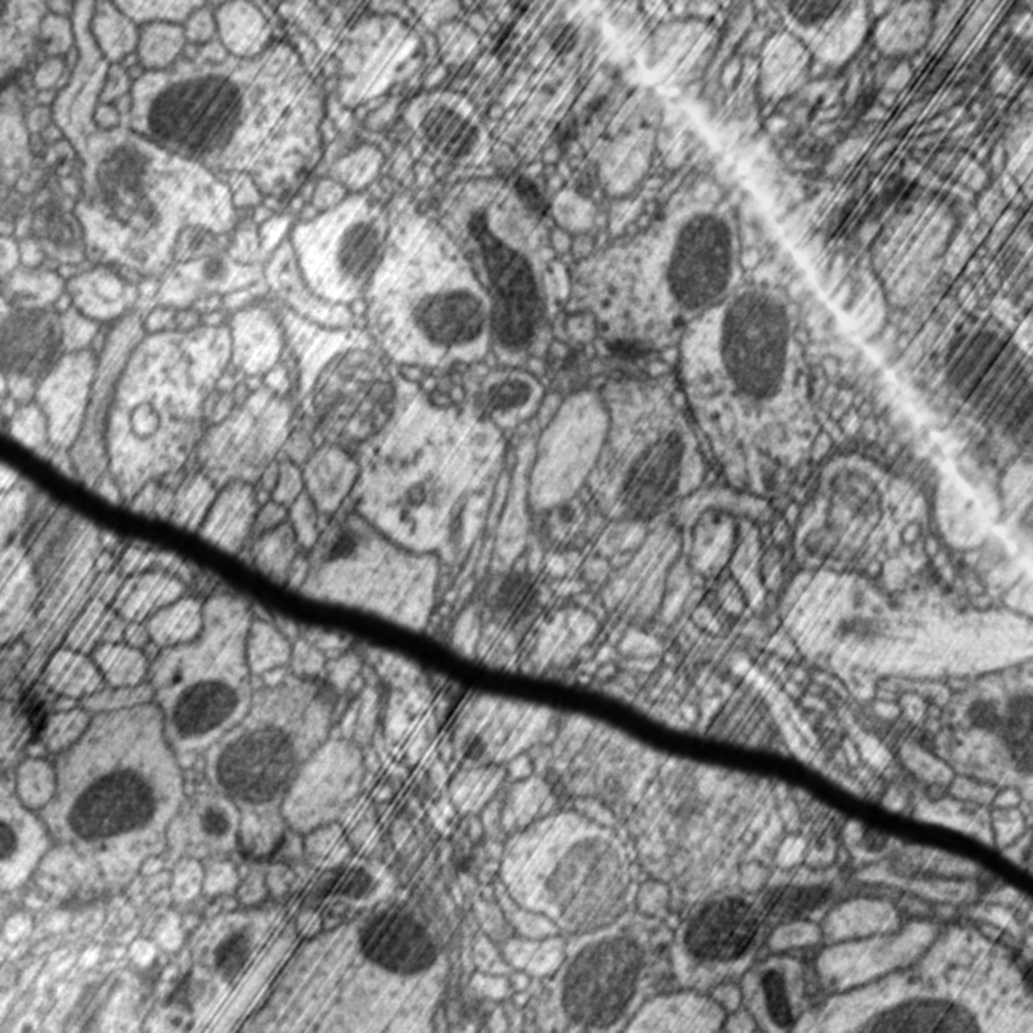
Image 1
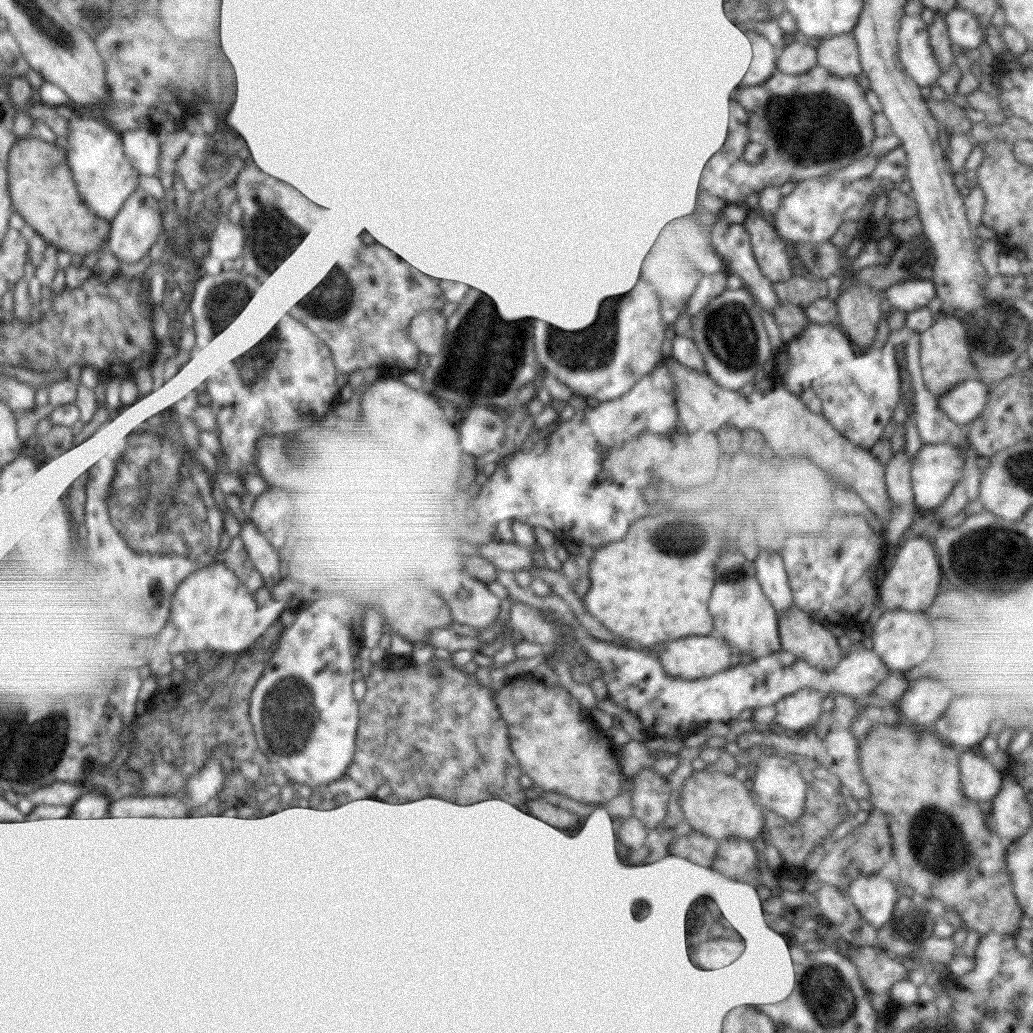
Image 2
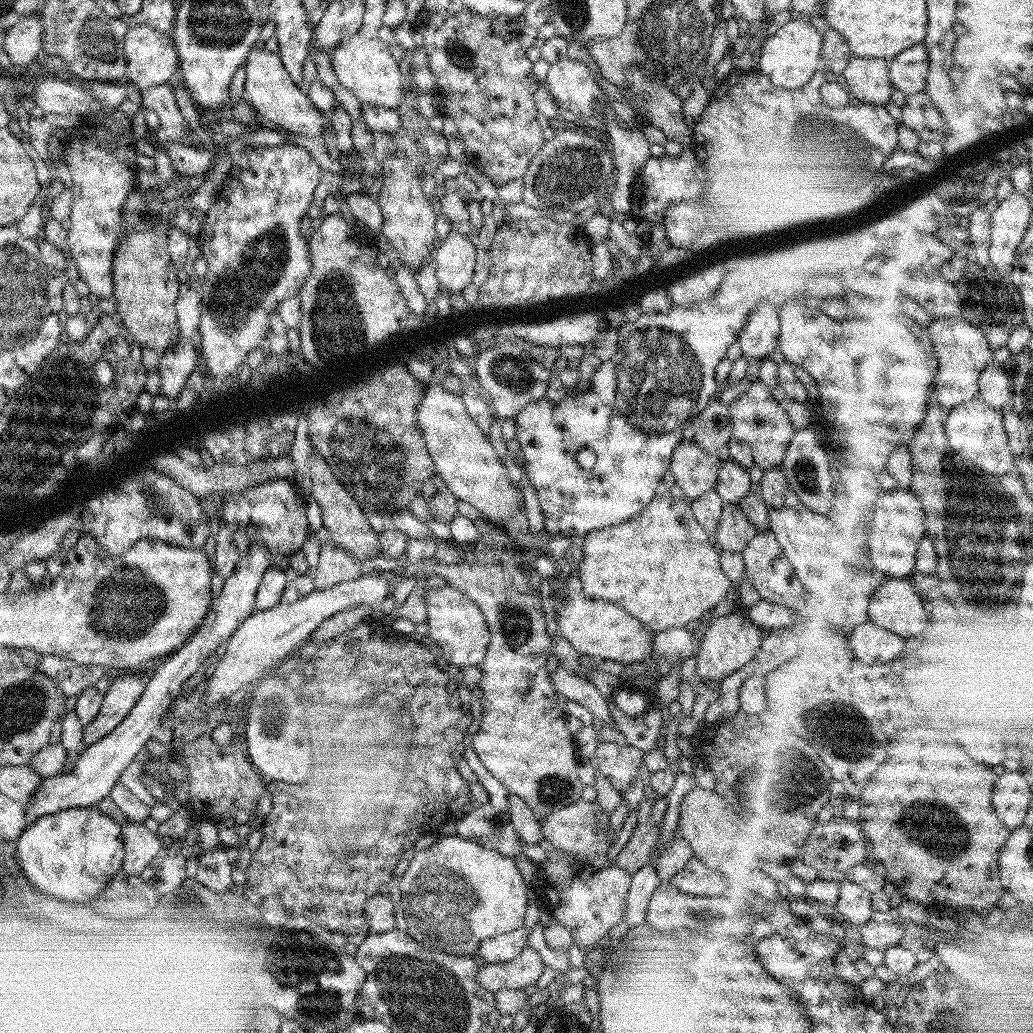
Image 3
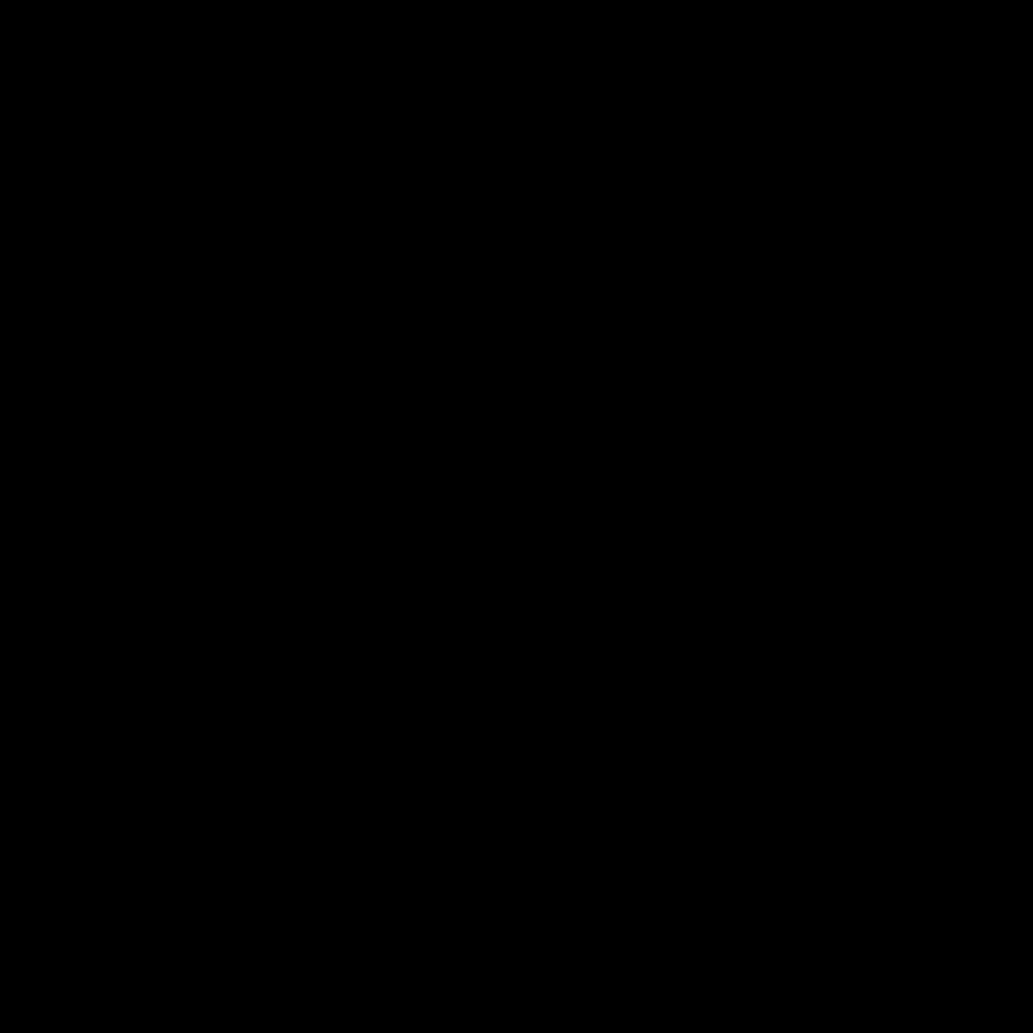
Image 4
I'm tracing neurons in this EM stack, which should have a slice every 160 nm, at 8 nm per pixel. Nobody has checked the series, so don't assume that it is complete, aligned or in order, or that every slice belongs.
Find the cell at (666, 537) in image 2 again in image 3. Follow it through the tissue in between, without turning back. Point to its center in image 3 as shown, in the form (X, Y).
(662, 567)

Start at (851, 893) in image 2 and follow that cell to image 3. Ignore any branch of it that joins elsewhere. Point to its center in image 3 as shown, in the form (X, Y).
(855, 903)

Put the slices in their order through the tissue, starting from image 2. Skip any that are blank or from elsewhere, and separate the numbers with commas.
2, 1, 3

